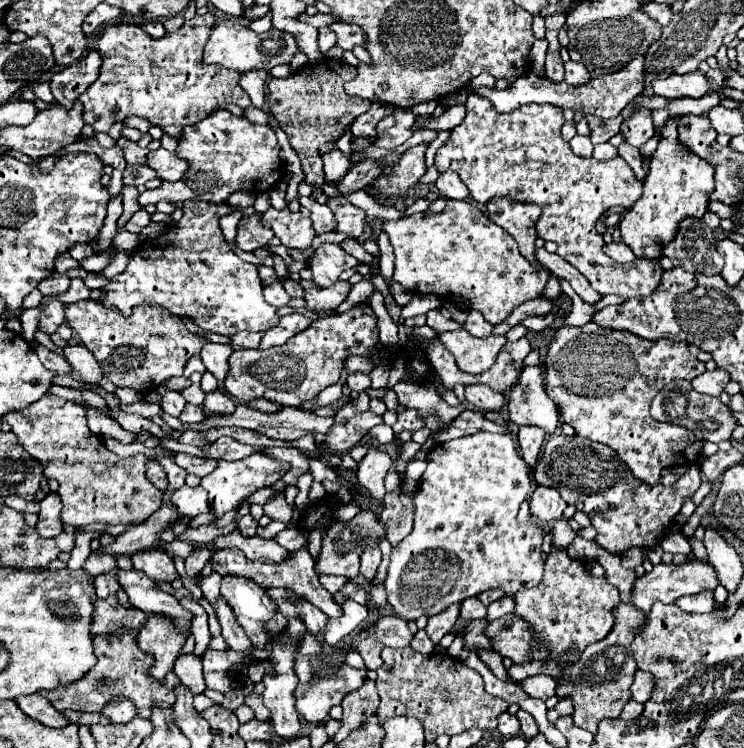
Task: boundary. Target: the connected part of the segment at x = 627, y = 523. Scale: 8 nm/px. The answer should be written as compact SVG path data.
M553 434L545 442L545 450L535 466L535 480L539 486L557 488L567 504L585 512L597 530L595 542L611 554L621 554L631 546L649 550L661 544L683 502L701 486L701 474L695 464L691 464L687 476L681 476L673 486L643 484L643 480L635 478L627 464L619 460L613 448L565 434Z

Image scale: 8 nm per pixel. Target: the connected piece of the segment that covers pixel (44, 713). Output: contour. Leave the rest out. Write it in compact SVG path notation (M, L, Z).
M31 694L31 696L19 696L19 700L15 700L19 704L19 708L31 716L33 720L51 726L51 728L63 728L69 720L63 718L63 714L59 714L51 702L47 698L43 698L41 694Z

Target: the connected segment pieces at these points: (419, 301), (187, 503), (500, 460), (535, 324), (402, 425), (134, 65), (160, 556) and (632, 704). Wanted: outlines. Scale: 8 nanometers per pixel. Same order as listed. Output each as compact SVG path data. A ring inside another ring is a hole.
M415 292L410 302L402 307L399 322L403 324L407 318L426 314L432 309L440 308L442 304L443 301L434 294L421 294Z
M181 486L171 494L171 504L177 508L181 516L197 516L201 512L209 512L209 502L207 502L207 492L197 486Z
M477 432L475 436L435 444L435 448L427 454L427 470L413 492L413 530L395 548L387 569L385 590L397 616L403 620L435 616L451 604L479 596L485 590L501 588L505 594L515 594L523 588L533 588L539 584L545 568L545 556L541 550L545 530L535 522L517 520L519 506L531 490L529 474L531 468L517 454L511 434Z
M549 312L547 316L527 316L527 320L523 320L523 326L525 326L527 330L539 332L539 330L549 328L549 326L553 324L553 320L555 320L555 316L553 316L551 312Z
M405 410L405 412L401 412L399 414L399 418L397 418L397 422L393 424L393 432L395 434L399 434L399 432L403 432L403 430L409 430L409 432L415 432L415 430L419 430L419 428L423 428L425 426L425 420L419 420L419 412L415 412L415 410Z
M207 12L203 16L193 16L177 32L167 32L161 38L151 38L135 24L105 28L97 46L103 60L99 78L79 96L85 124L97 132L107 132L115 122L141 116L151 124L163 126L167 134L181 136L185 126L207 118L221 104L251 106L249 94L239 86L241 72L217 64L203 64L203 48L213 26L215 16Z
M157 548L135 552L131 556L131 560L133 560L135 570L145 572L155 582L173 582L177 578L175 564L173 564L171 556L167 556L165 552L157 550Z
M629 700L627 704L625 704L625 708L623 708L623 712L621 712L621 720L635 720L639 714L643 712L643 704L639 704L639 702L635 702L635 700Z

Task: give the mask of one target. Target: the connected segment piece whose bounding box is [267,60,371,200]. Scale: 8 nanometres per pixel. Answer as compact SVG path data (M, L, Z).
M321 60L319 64L307 62L301 70L293 72L289 78L271 78L267 84L267 98L271 114L279 120L281 128L289 136L291 148L297 152L305 182L313 186L311 200L317 200L323 194L323 162L321 162L321 146L325 142L335 142L343 136L343 130L351 126L351 122L369 110L371 102L355 96L347 96L345 82L357 76L357 68L349 66L341 60Z

